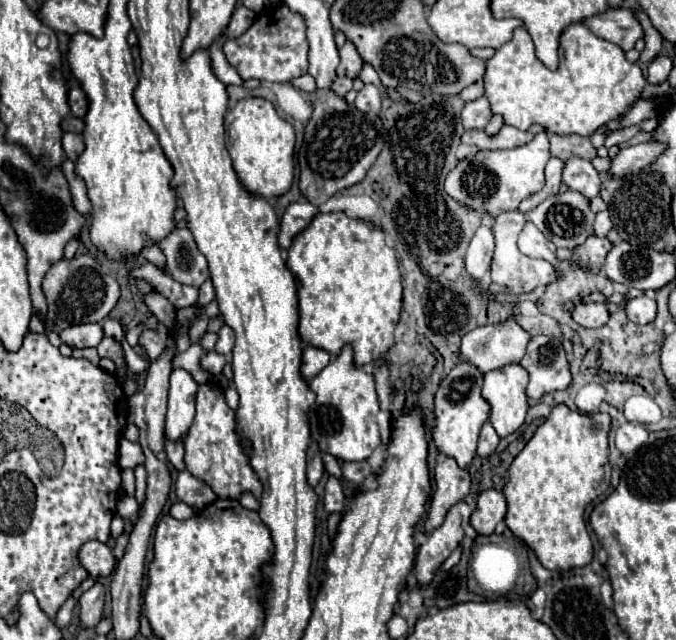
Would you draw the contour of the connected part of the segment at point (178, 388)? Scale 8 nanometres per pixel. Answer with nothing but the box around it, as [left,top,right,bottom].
[165,369,199,439]

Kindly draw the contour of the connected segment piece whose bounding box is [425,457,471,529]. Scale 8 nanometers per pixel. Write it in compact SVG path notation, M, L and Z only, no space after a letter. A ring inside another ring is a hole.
M443 457L435 467L435 493L427 515L427 529L435 529L445 519L447 511L471 493L471 475L461 469L453 457Z

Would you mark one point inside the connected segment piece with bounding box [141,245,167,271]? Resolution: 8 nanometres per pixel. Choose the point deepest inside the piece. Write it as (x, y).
(153, 254)

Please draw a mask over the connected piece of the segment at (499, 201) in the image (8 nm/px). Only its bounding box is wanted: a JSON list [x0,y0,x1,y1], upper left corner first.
[445,133,551,215]

